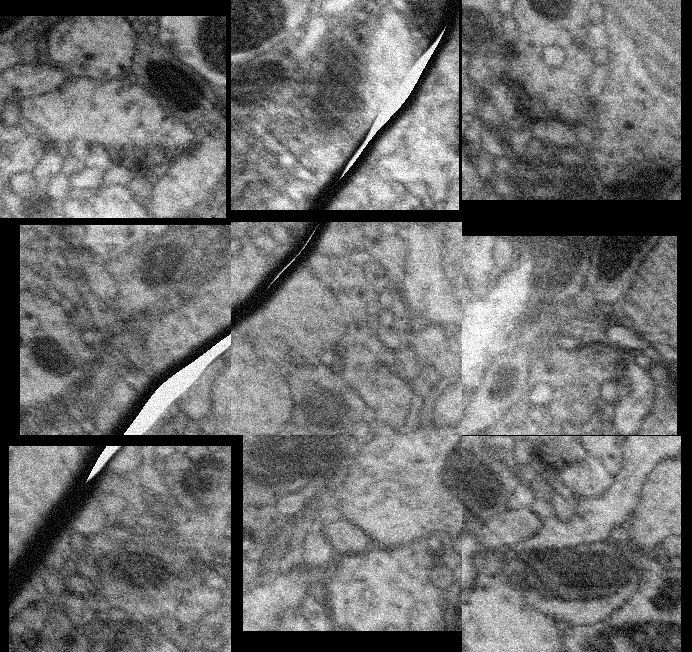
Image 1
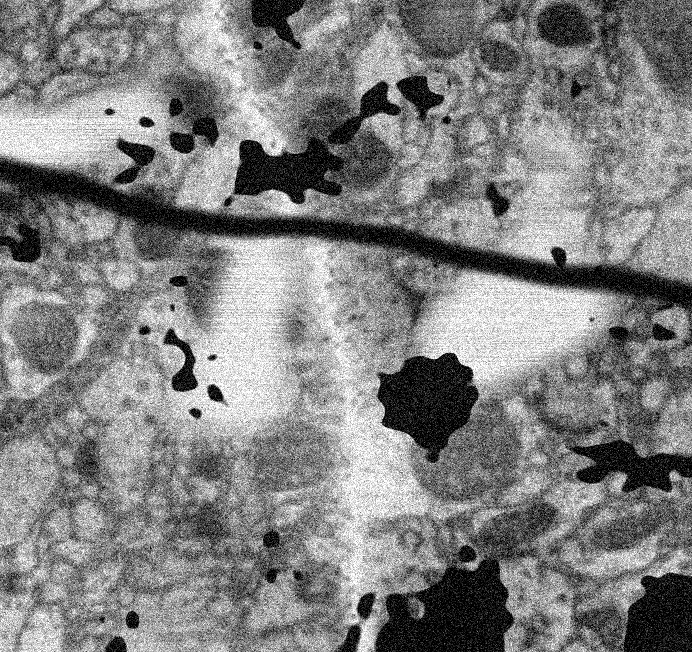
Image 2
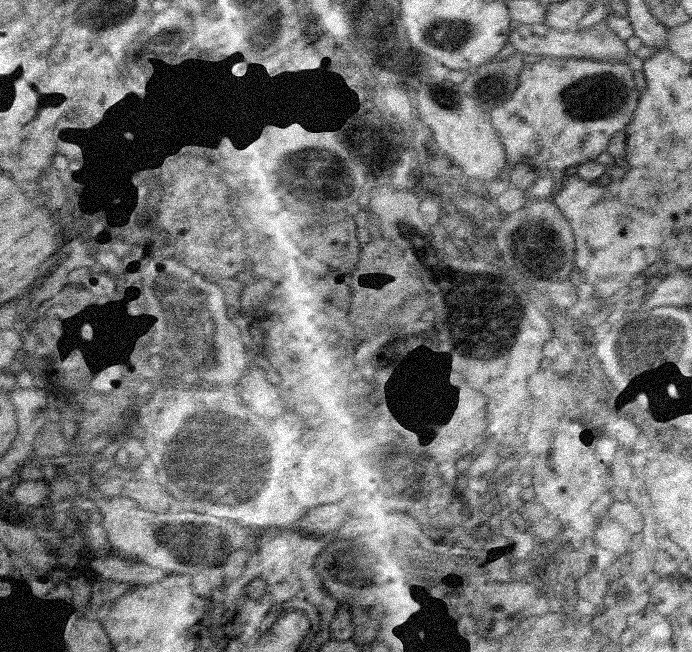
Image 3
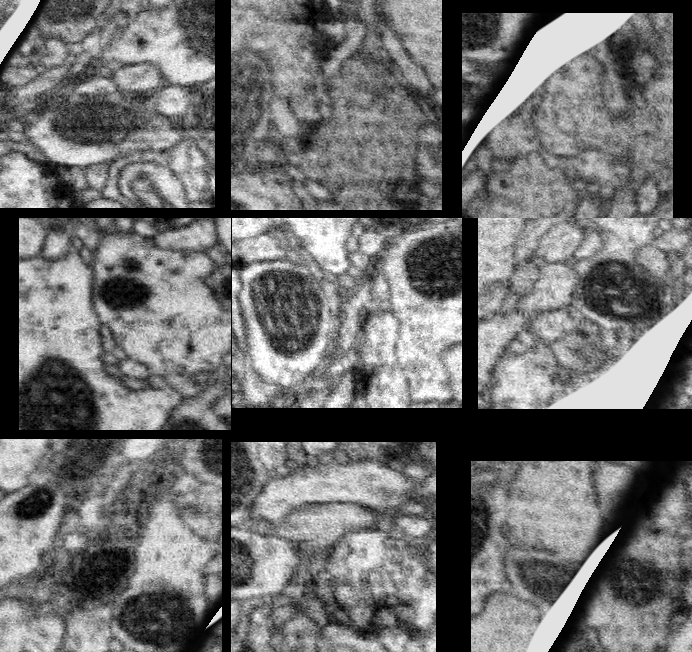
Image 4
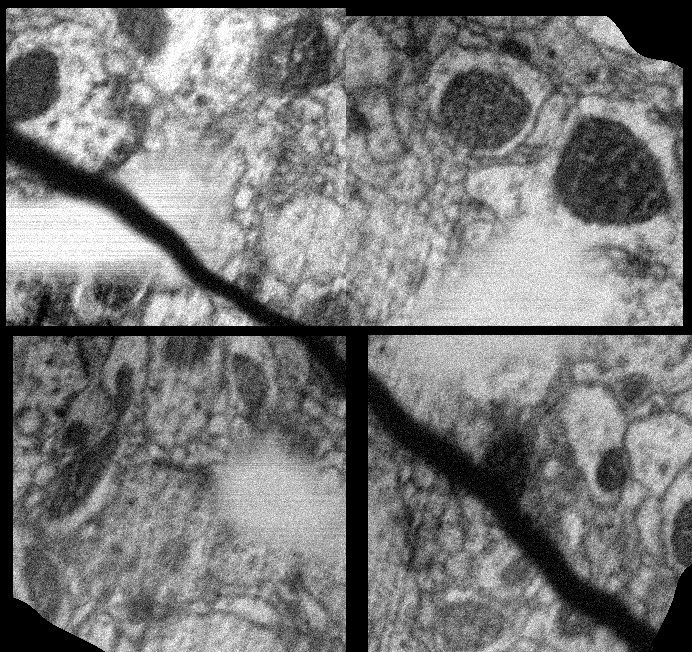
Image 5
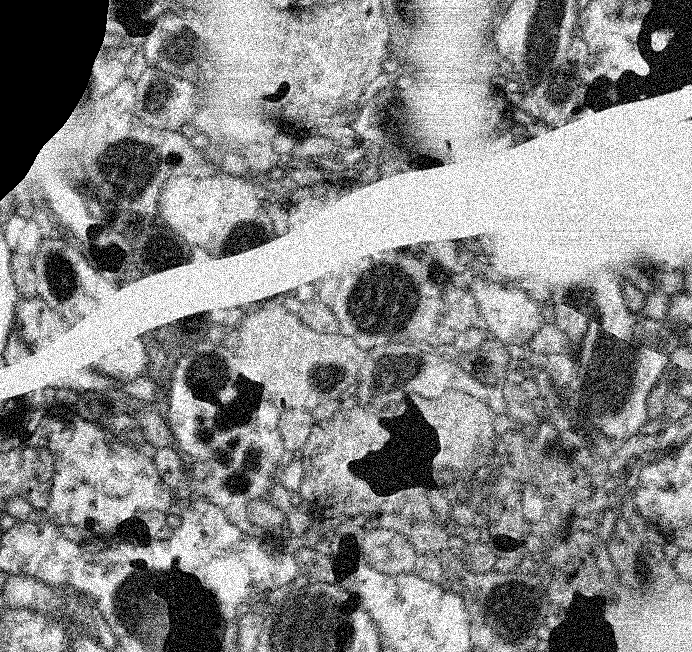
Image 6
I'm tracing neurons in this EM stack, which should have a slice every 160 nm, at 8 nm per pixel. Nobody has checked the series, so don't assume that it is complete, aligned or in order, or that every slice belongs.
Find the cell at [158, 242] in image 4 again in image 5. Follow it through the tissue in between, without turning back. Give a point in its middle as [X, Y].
[691, 403]

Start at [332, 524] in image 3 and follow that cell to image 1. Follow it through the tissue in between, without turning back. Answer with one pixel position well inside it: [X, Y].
[348, 539]

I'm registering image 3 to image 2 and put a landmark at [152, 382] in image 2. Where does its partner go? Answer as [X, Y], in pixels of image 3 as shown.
[548, 398]

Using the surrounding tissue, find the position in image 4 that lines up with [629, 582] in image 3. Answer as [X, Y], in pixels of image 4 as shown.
[541, 319]

